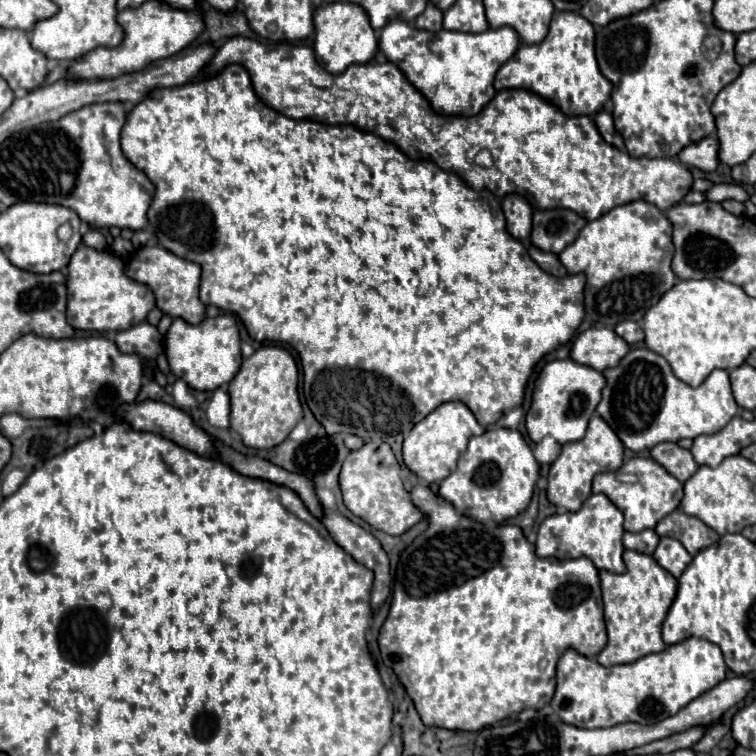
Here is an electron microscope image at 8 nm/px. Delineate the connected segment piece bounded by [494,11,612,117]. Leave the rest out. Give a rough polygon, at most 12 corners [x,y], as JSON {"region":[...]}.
{"region":[[556,11],[522,45],[494,87],[528,89],[564,115],[596,115],[612,83],[596,31]]}

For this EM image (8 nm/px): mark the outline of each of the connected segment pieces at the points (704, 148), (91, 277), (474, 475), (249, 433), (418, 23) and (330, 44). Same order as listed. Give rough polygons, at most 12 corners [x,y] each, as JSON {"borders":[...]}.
{"borders":[[[716,137],[688,145],[678,155],[686,167],[708,173],[720,163]],[[80,243],[68,263],[68,323],[122,331],[156,297],[118,255]],[[524,435],[470,439],[440,497],[476,521],[528,507],[540,465]],[[278,345],[230,381],[230,429],[272,449],[302,419],[298,365]],[[428,3],[414,19],[416,29],[440,31],[442,11]],[[356,3],[316,9],[316,59],[330,73],[378,51]]]}

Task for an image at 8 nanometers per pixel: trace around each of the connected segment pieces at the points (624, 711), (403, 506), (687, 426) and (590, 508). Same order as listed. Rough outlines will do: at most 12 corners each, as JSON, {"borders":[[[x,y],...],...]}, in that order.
{"borders":[[[690,637],[602,667],[568,649],[550,705],[584,729],[676,715],[726,677]],[[388,443],[352,451],[340,473],[344,505],[402,535],[424,517],[402,485]],[[632,349],[598,413],[632,451],[718,433],[738,413],[728,371],[700,387]],[[606,495],[550,515],[538,557],[624,573],[624,517]]]}

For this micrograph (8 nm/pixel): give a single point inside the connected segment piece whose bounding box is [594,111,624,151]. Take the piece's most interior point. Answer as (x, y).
(603, 120)

